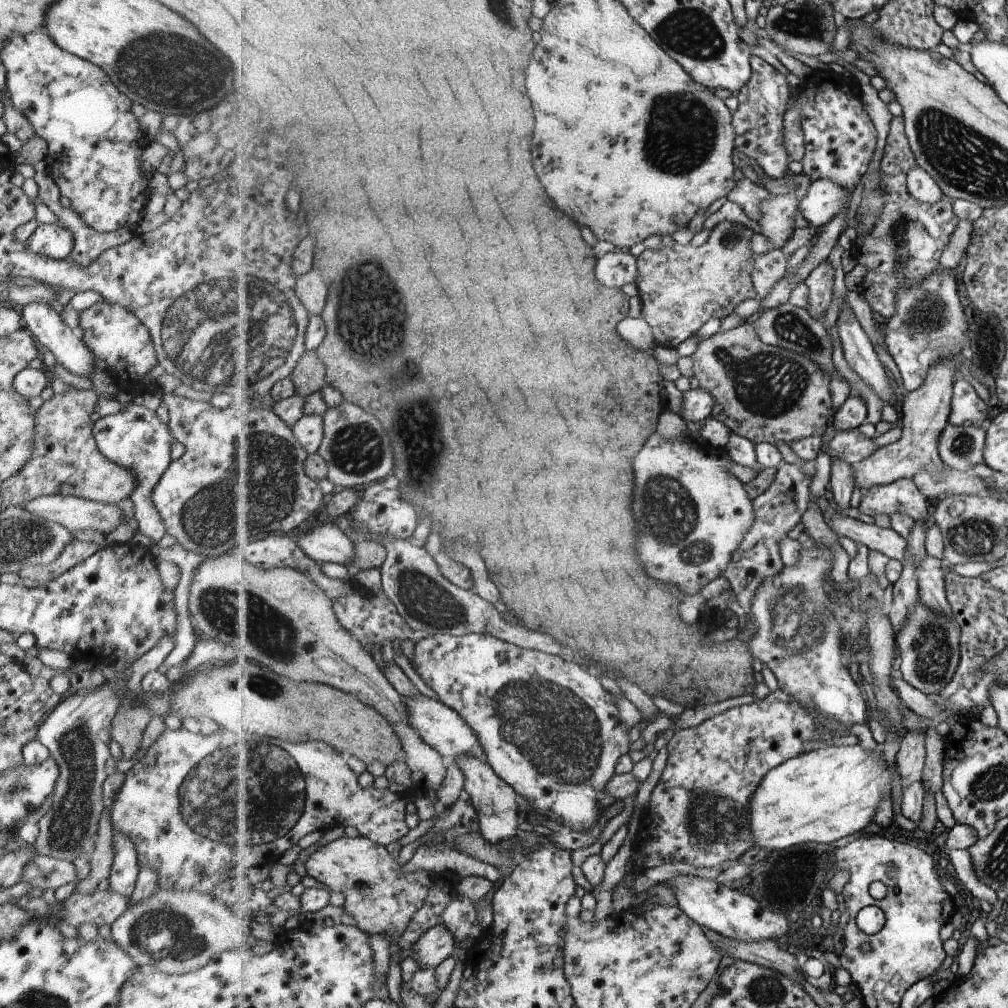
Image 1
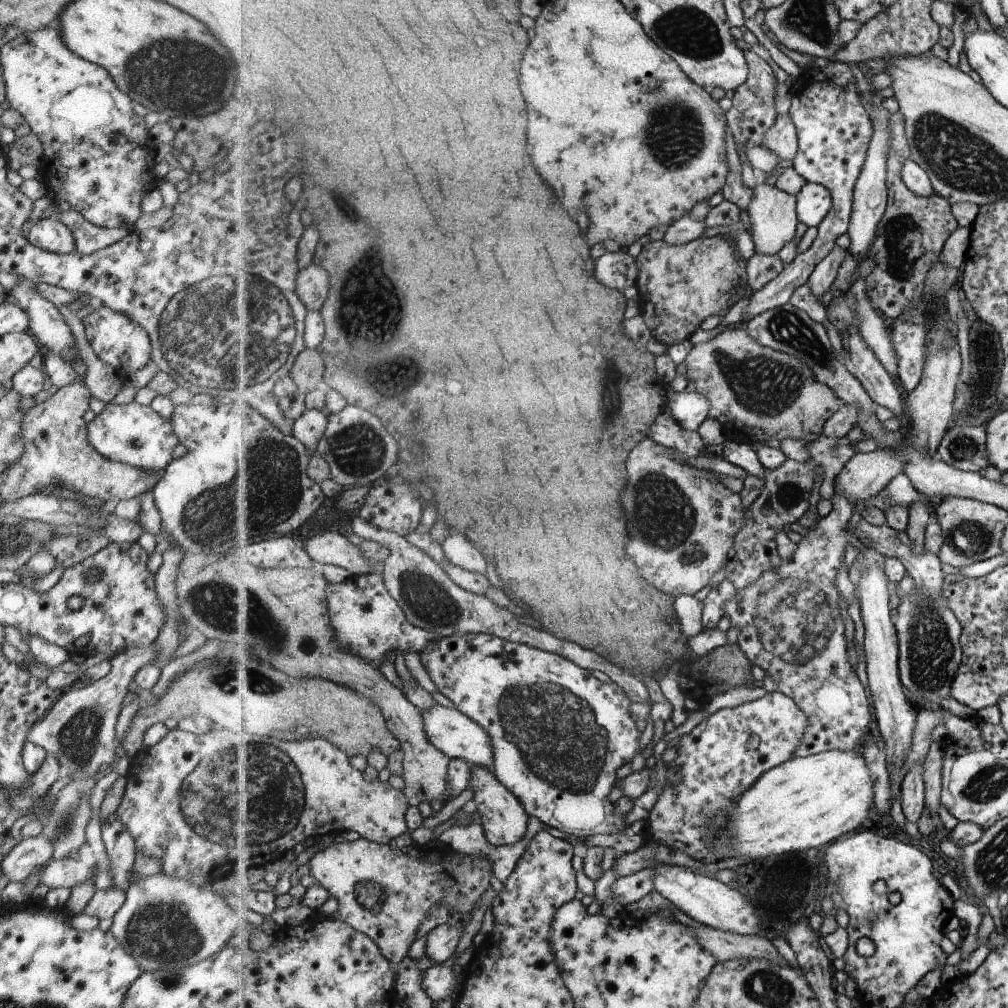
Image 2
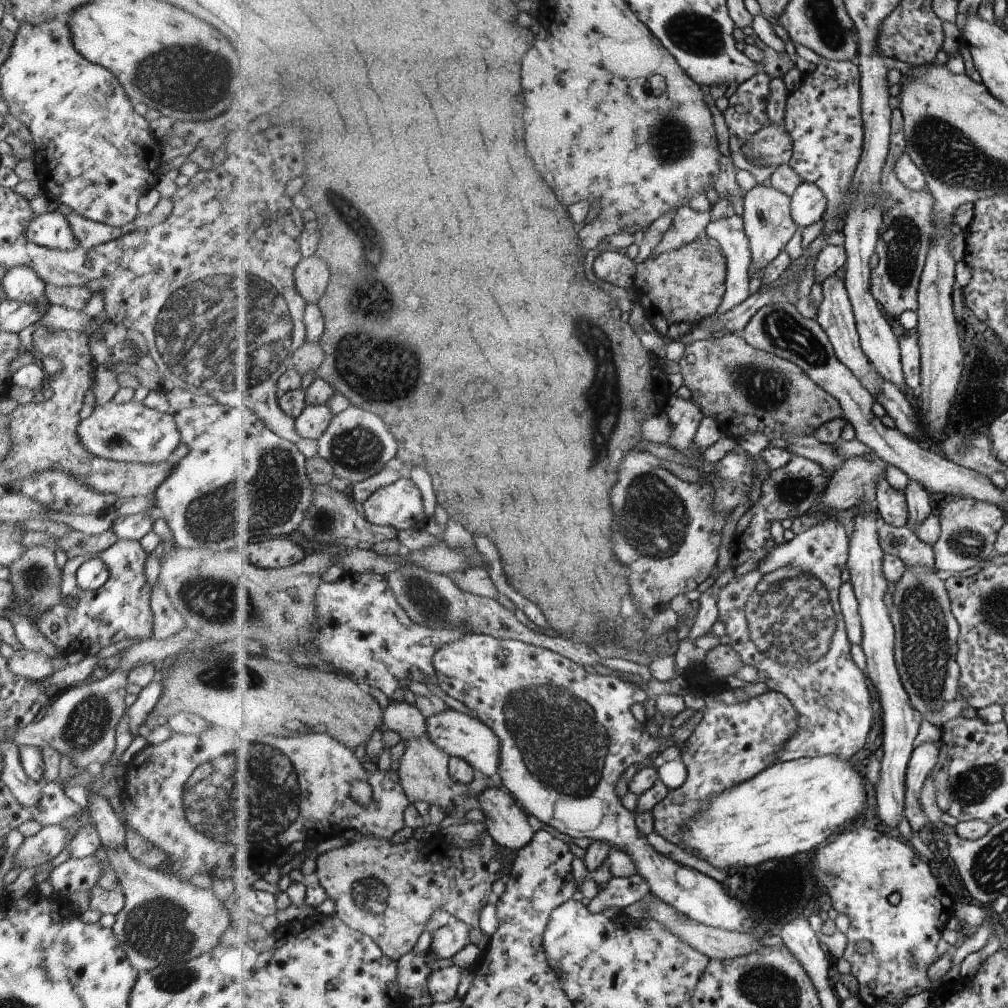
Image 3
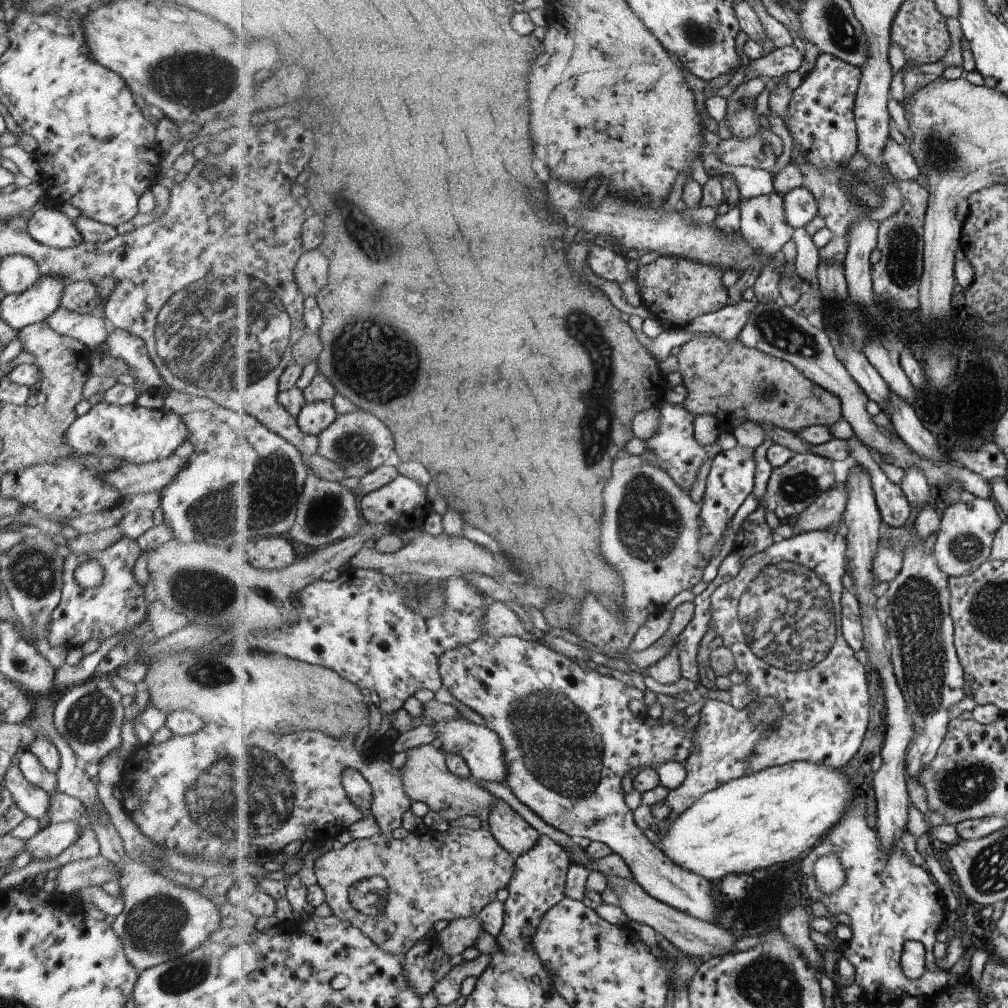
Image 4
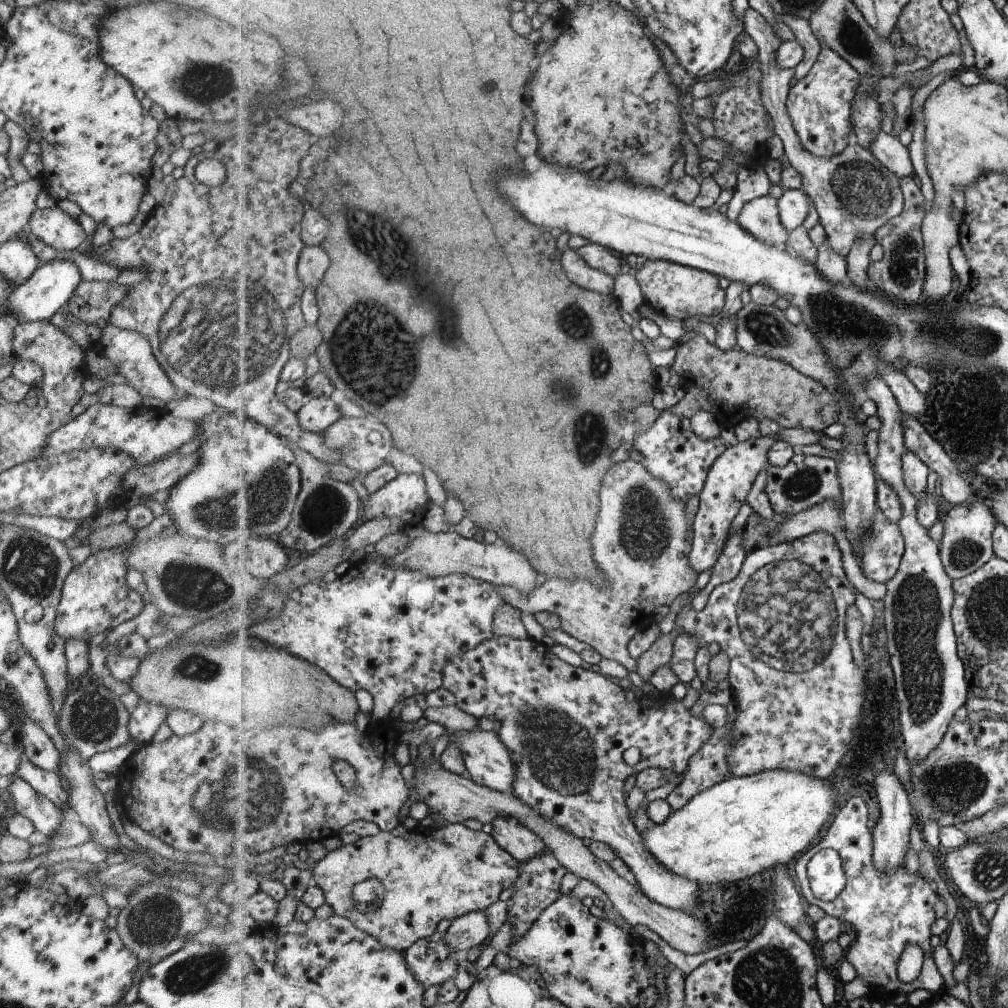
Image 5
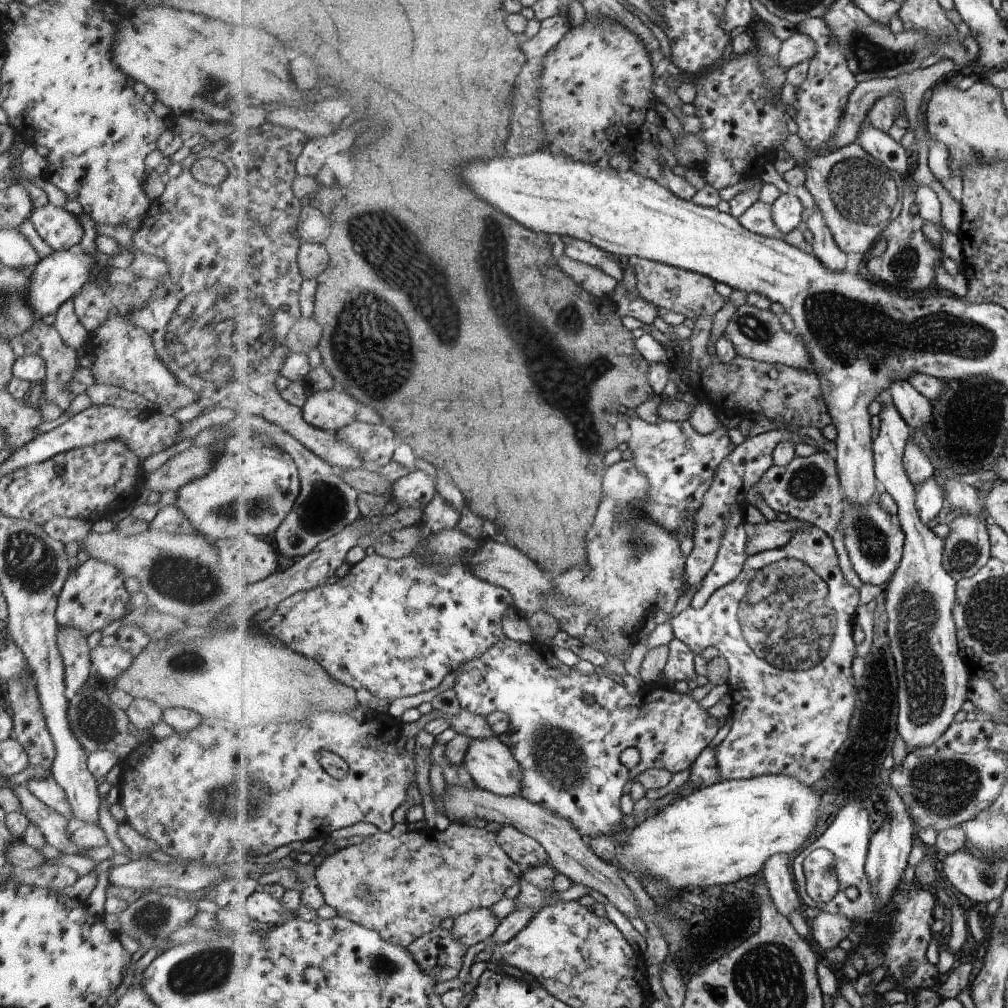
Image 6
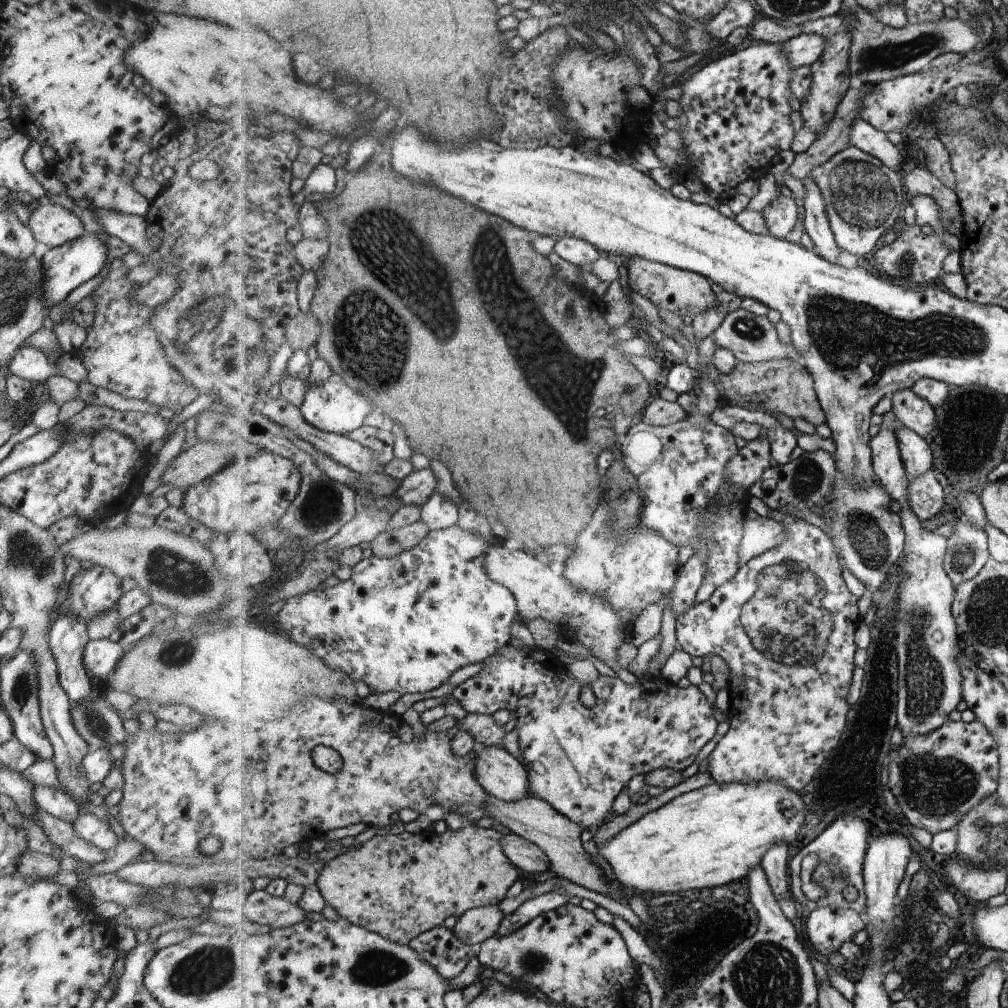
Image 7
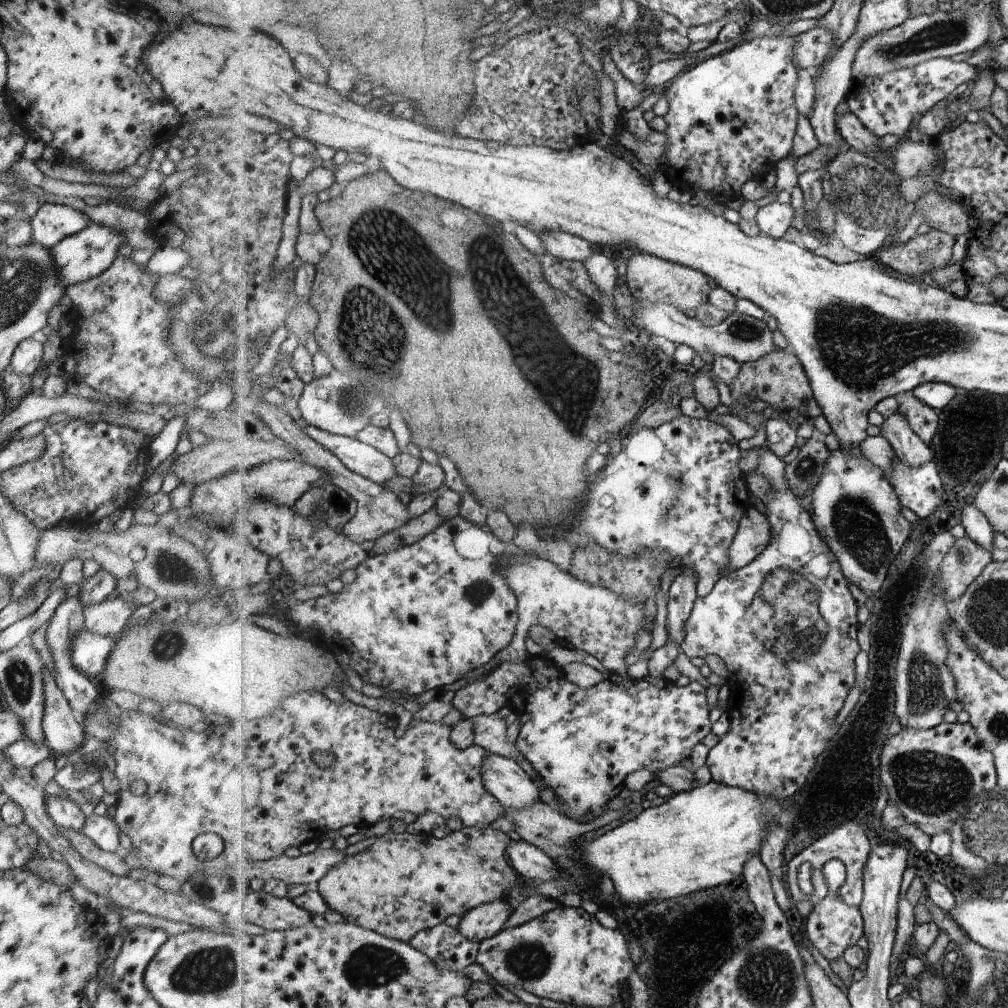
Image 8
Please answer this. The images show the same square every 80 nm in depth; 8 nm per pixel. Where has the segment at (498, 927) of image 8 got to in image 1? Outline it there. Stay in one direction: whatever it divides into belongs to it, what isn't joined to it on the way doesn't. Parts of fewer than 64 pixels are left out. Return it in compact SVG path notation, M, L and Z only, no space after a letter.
M437 924L427 929L412 946L412 956L421 969L435 969L453 954L453 934Z

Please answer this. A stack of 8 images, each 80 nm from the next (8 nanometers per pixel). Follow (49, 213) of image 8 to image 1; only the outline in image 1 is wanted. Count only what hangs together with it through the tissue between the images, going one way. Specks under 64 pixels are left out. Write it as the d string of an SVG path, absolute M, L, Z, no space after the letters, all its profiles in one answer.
M59 222L37 225L24 241L25 246L36 255L53 260L63 260L71 252L74 238Z

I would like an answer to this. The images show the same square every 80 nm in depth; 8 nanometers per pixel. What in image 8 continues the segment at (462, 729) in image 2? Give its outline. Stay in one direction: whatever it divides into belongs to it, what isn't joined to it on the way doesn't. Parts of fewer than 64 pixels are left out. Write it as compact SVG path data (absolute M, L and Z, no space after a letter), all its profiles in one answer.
M490 753L483 766L485 788L506 808L522 809L541 802L539 786L515 759Z

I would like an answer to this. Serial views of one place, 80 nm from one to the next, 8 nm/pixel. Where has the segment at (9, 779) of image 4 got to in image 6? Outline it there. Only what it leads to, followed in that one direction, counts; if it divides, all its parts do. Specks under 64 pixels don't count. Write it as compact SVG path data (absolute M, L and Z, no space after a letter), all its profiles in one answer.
M15 785L13 794L18 797L20 812L39 829L49 845L54 846L62 854L82 855L86 849L76 847L66 835L66 821L63 815L34 797L26 785Z

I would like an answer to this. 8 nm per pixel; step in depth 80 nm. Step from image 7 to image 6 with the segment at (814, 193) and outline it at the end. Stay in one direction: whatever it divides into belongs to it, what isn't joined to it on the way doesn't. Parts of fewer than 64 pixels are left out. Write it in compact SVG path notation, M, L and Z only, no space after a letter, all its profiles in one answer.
M815 201L815 214L809 222L809 228L815 232L815 250L814 256L817 256L827 268L831 268L833 272L845 272L847 268L847 254L839 248L831 228L827 225L827 220L823 216L823 210L819 208L819 204Z

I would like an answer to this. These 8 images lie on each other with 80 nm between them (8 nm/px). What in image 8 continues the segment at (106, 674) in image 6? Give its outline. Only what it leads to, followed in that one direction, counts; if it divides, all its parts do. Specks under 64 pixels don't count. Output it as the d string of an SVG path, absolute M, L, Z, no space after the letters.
M82 628L72 640L70 659L73 666L86 677L101 678L106 658L115 644L112 637L102 637Z

